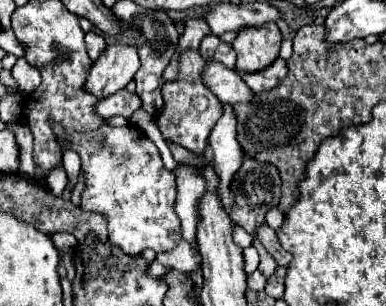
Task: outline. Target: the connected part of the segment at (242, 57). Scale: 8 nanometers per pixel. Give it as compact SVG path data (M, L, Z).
M266 23L258 29L242 29L232 47L238 53L238 73L258 73L272 65L280 53L282 35L276 23Z

